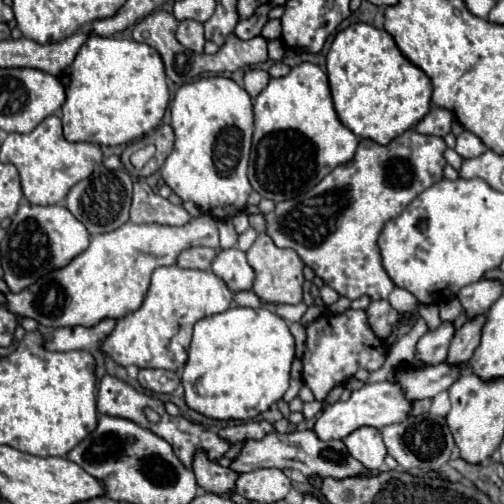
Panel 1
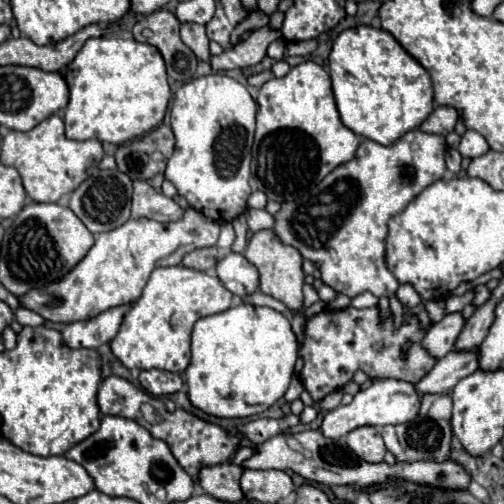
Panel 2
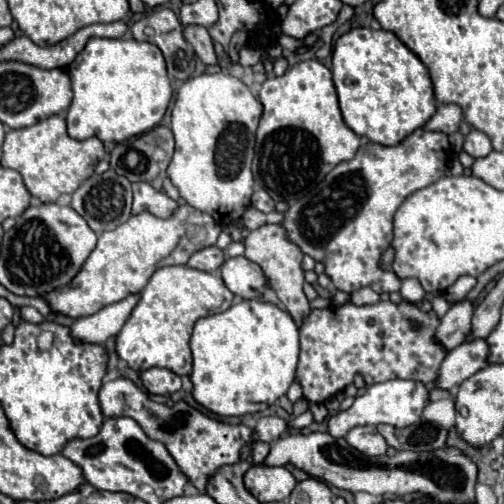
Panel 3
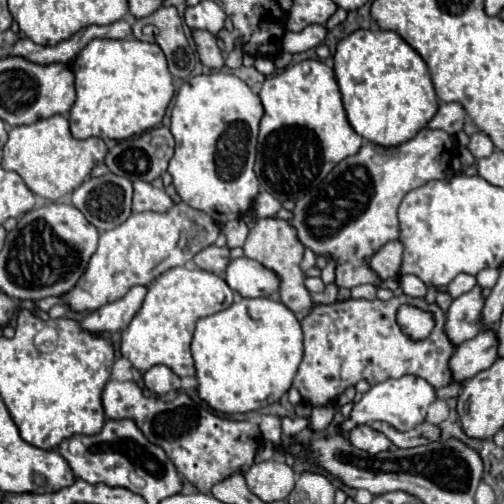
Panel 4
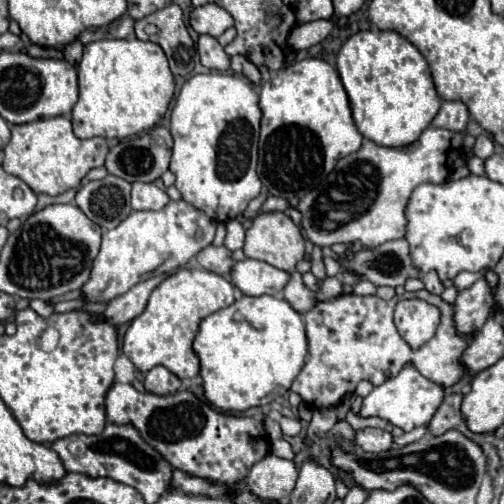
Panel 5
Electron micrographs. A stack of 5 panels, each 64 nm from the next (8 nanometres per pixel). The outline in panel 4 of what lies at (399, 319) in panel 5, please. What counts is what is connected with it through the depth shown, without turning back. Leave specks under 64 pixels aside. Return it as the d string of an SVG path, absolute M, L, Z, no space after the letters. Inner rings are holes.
M402 306L398 310L398 324L414 340L426 338L430 334L430 330L434 328L432 316L428 312L414 308L414 306Z

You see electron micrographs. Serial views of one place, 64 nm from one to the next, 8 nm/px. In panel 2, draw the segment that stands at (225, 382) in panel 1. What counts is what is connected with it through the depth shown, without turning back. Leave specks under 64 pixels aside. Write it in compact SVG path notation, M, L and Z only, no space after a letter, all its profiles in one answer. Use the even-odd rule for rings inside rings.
M240 304L220 314L204 316L192 330L192 358L184 372L188 384L188 398L194 408L218 418L248 418L266 412L278 402L290 384L294 374L294 362L298 358L296 336L290 330L290 322L284 314L272 308L260 308L252 304Z

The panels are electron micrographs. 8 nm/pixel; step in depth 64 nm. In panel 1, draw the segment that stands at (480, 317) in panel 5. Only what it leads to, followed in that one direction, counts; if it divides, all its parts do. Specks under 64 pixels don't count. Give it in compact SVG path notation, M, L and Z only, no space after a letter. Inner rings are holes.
M442 322L440 328L436 328L434 332L426 332L418 340L414 358L418 362L422 362L424 366L442 364L446 360L446 352L448 352L448 344L450 344L452 336L454 336L452 324L450 322Z

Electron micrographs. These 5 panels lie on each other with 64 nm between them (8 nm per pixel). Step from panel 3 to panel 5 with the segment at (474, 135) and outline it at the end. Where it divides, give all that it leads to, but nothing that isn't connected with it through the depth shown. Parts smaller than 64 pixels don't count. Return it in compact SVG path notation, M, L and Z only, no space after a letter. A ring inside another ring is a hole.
M478 136L476 142L474 142L474 148L472 148L472 150L474 150L474 156L486 160L488 156L494 154L494 142L492 142L490 136Z

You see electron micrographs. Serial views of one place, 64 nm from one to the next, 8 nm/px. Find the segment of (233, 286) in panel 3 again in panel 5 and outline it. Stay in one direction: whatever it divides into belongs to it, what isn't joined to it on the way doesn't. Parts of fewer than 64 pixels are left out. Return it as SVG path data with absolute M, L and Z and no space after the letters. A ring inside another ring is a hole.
M246 258L232 266L230 282L238 286L246 296L262 296L262 294L278 296L288 282L288 274L260 260Z

